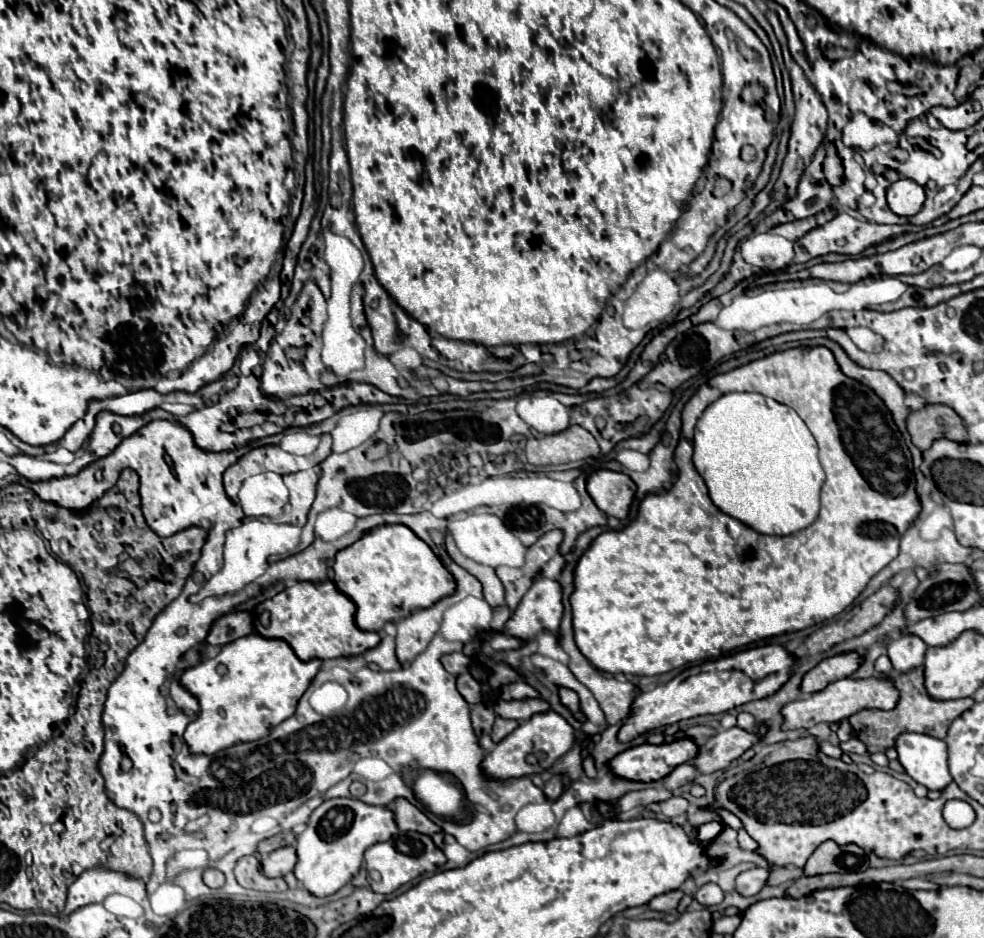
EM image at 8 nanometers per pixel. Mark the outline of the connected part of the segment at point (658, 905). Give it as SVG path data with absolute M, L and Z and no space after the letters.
M672 890L672 892L666 892L666 894L660 894L660 896L652 898L648 902L648 906L652 910L658 910L658 912L670 912L670 910L674 910L678 906L678 902L682 900L682 896L684 896L682 890Z

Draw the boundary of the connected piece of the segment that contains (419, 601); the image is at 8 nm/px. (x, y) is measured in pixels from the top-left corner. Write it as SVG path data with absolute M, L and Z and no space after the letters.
M376 526L360 540L336 554L334 584L354 606L360 630L380 632L386 622L406 618L418 608L430 608L456 588L452 574L442 566L426 542L406 526Z

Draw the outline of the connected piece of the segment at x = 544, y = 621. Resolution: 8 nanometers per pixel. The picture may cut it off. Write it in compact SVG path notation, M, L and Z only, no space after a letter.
M540 578L524 594L504 624L504 632L528 642L542 630L558 630L562 610L562 590L558 580Z

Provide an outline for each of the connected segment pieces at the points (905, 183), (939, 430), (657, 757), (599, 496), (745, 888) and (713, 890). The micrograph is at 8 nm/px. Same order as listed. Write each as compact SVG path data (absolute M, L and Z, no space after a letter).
M902 178L888 188L888 206L898 216L910 218L910 216L918 214L924 200L926 200L924 188L918 186L914 180Z
M926 404L920 410L912 410L906 418L906 430L920 450L928 450L936 438L968 442L962 418L944 404Z
M684 738L662 746L640 744L616 754L608 768L614 776L634 782L654 782L668 776L678 764L688 762L698 754L694 740Z
M596 470L586 478L586 490L606 516L624 520L636 492L636 484L622 472Z
M766 868L746 870L736 878L736 892L740 896L754 896L766 886L766 880L768 880L768 870Z
M704 884L696 894L694 898L704 906L704 908L710 908L710 906L716 906L724 900L724 892L716 886L716 884Z

